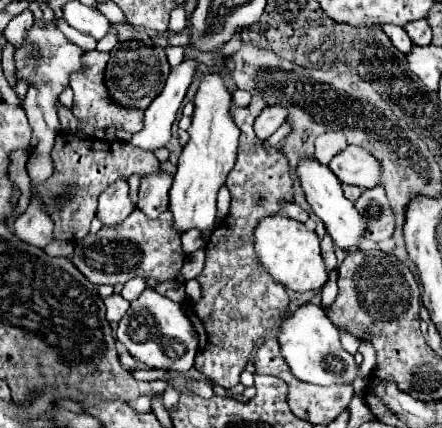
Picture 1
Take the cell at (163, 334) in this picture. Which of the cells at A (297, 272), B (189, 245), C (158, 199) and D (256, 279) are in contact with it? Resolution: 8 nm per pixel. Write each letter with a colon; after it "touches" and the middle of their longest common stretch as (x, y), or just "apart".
A: apart
B: apart
C: apart
D: touches (196, 333)

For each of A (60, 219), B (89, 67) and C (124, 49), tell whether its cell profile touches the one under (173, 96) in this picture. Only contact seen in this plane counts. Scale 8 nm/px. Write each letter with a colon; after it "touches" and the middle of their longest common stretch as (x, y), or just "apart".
A: touches (140, 148)
B: touches (142, 123)
C: touches (161, 90)

